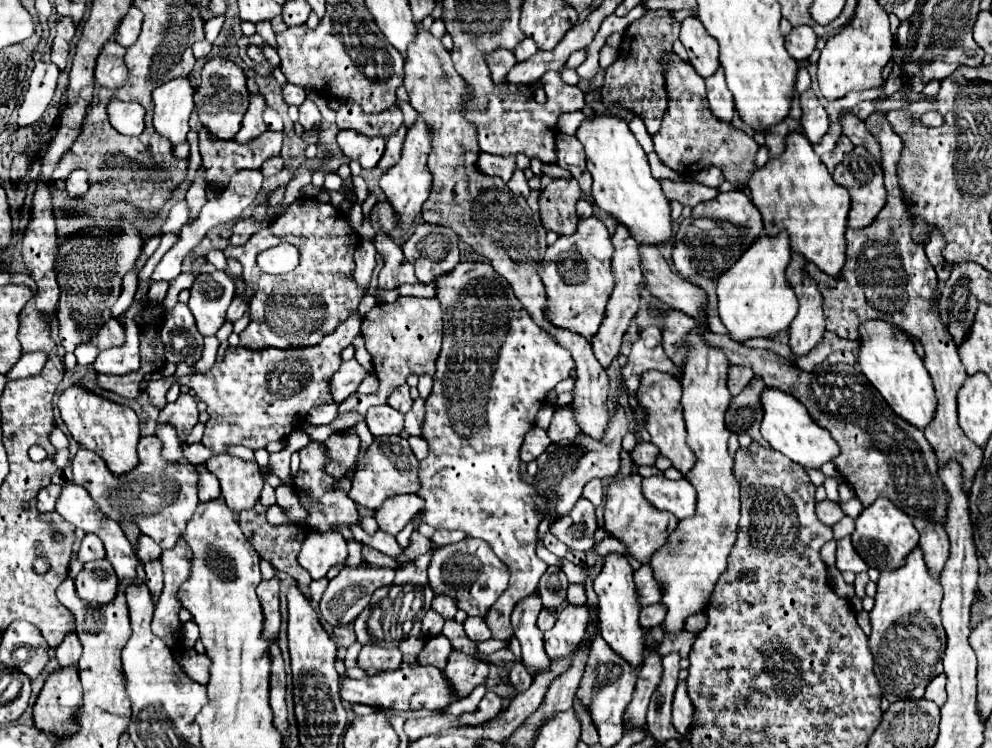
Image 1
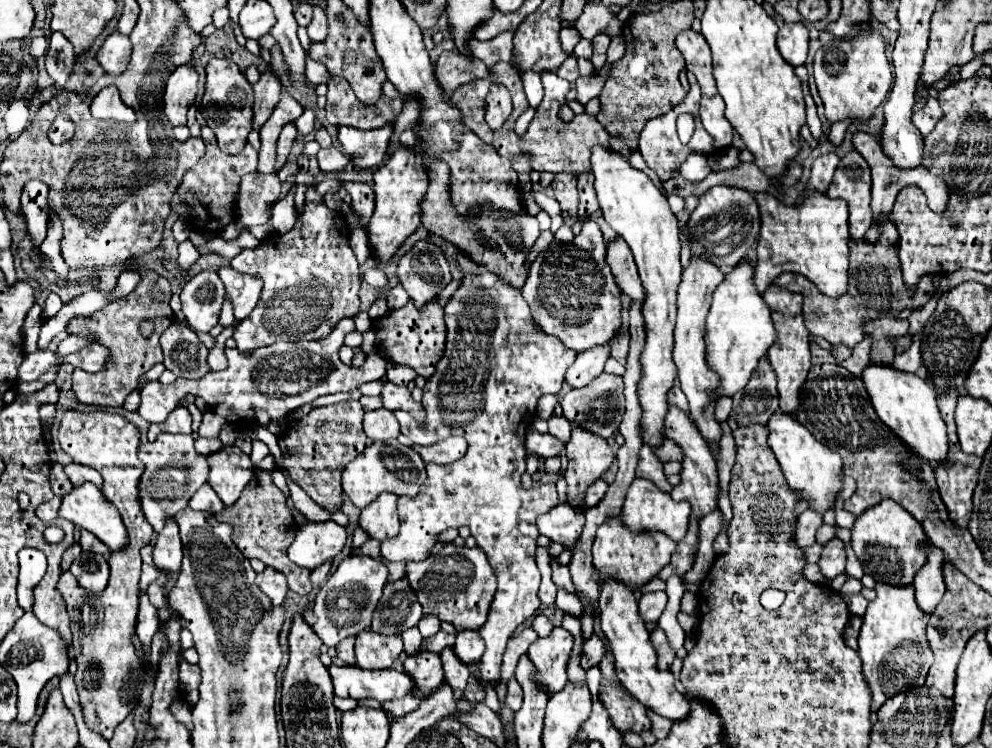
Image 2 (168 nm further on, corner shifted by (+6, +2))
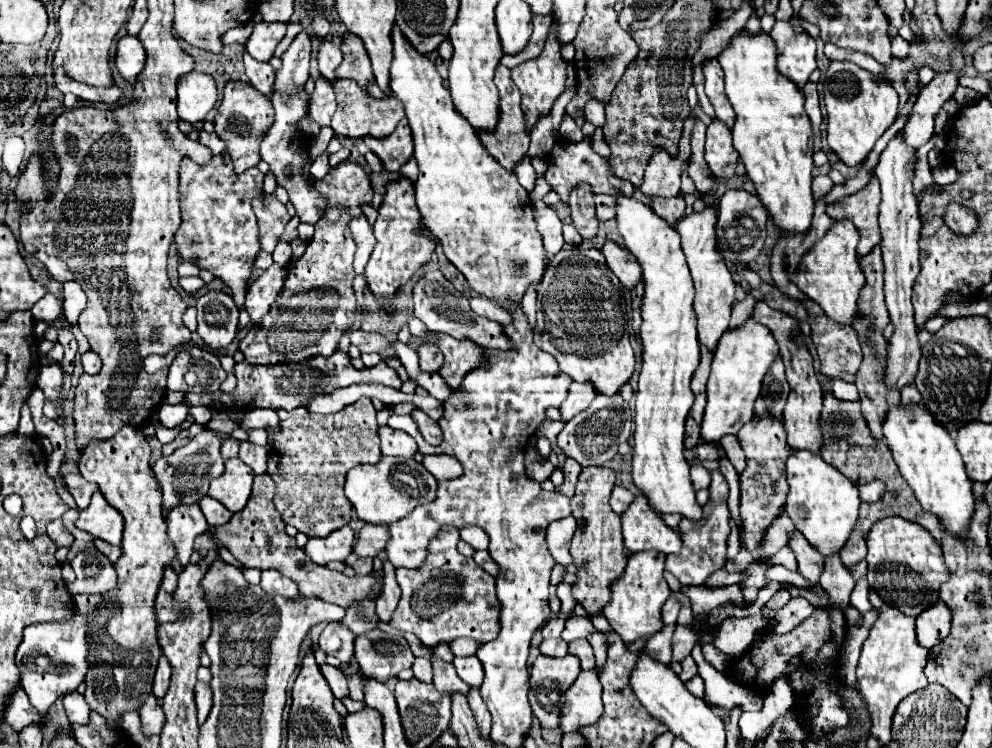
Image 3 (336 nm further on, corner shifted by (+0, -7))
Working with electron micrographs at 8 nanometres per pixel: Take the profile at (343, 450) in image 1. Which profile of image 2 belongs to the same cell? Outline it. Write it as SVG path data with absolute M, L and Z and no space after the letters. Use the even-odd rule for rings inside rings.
M345 400L329 406L313 408L309 414L297 418L295 428L285 428L279 434L281 448L281 468L289 472L289 478L301 486L309 498L335 514L343 504L341 470L357 454L365 450L369 438L363 432L363 406L359 400Z

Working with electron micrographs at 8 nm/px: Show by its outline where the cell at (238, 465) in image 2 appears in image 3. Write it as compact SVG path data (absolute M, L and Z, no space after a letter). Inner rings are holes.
M227 459L223 475L211 481L207 495L217 499L229 511L235 513L245 507L251 495L251 483L253 483L251 467L247 467L239 459Z

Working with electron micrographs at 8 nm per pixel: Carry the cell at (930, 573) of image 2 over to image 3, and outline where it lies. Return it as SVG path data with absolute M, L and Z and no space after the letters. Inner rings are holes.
M939 599L937 603L933 603L933 607L927 607L921 615L917 615L917 641L923 647L931 649L943 637L949 635L949 627L951 627L951 611Z

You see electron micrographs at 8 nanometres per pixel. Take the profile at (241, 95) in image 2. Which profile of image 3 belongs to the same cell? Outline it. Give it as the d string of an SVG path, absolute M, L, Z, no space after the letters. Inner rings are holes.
M227 81L223 89L223 101L217 107L215 115L215 133L227 143L231 161L237 173L247 171L259 163L259 141L265 131L273 125L273 105L271 101L243 81Z

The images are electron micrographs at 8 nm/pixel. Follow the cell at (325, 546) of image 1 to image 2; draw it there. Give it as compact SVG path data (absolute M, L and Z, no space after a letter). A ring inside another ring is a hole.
M327 520L323 524L307 522L299 526L297 538L289 548L289 558L295 564L313 570L325 560L335 558L343 550L345 540L347 540L345 526L339 526L333 520Z

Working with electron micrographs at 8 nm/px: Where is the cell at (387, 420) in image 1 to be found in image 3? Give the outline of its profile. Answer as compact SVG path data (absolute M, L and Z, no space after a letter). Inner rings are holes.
M389 425L379 427L379 439L381 439L381 453L383 455L413 457L413 453L417 451L415 439L411 435L405 435L405 431L391 429Z

